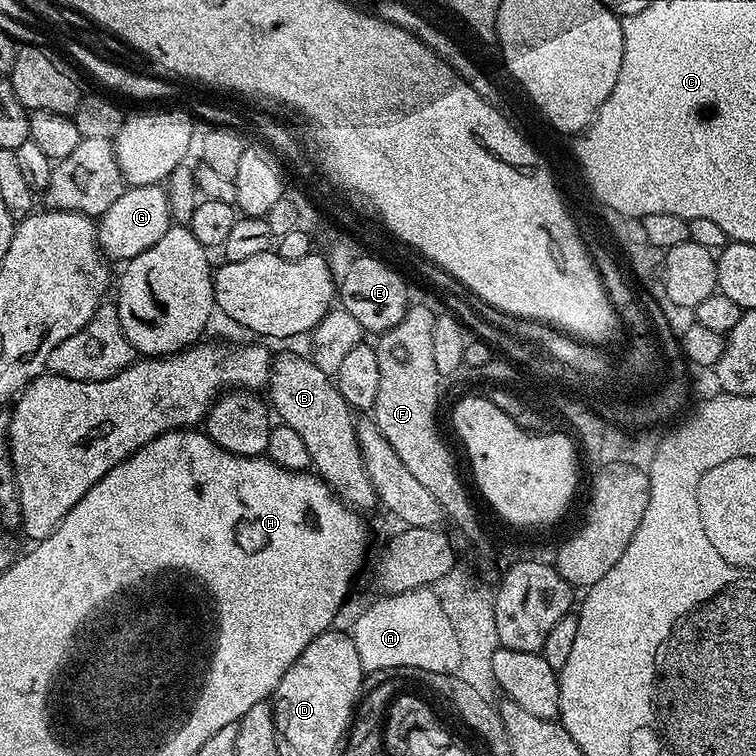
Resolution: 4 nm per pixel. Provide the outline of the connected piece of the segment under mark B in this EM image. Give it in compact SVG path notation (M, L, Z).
M277 355L268 374L266 392L279 423L290 426L290 430L295 430L302 442L306 442L315 475L326 481L349 508L365 510L377 507L378 497L364 469L364 459L358 446L357 423L352 420L353 409L349 408L336 389L333 377L318 370L318 366L307 355Z

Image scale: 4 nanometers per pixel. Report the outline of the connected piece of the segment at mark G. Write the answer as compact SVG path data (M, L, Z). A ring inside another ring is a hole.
M160 184L125 187L122 198L98 218L96 242L100 251L109 261L127 262L134 259L142 250L150 250L166 230L173 227L167 191Z

